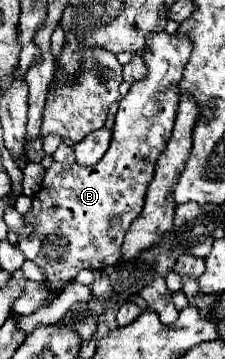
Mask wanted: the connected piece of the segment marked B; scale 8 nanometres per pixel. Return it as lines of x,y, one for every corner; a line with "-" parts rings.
148,33
144,49
148,75
132,83
128,95
120,101
112,141
100,163
90,167
52,163
46,169
40,191
32,197
32,211
24,215
26,223
34,225
34,233
26,239
20,237
18,249
48,273
54,291
62,291
74,281
80,269
118,263
124,233
144,207
156,161
172,135
180,95
178,83
190,51
192,41
186,33

